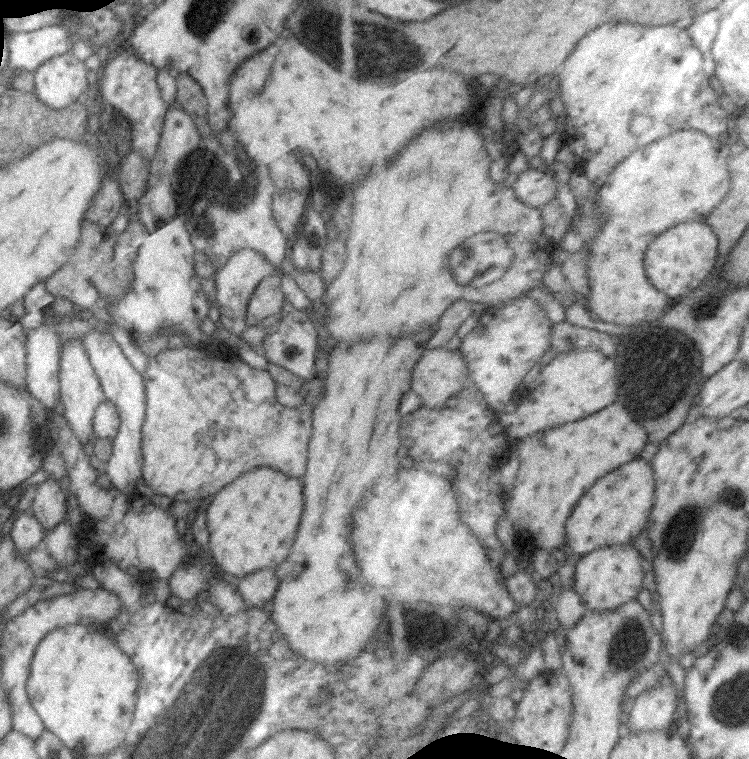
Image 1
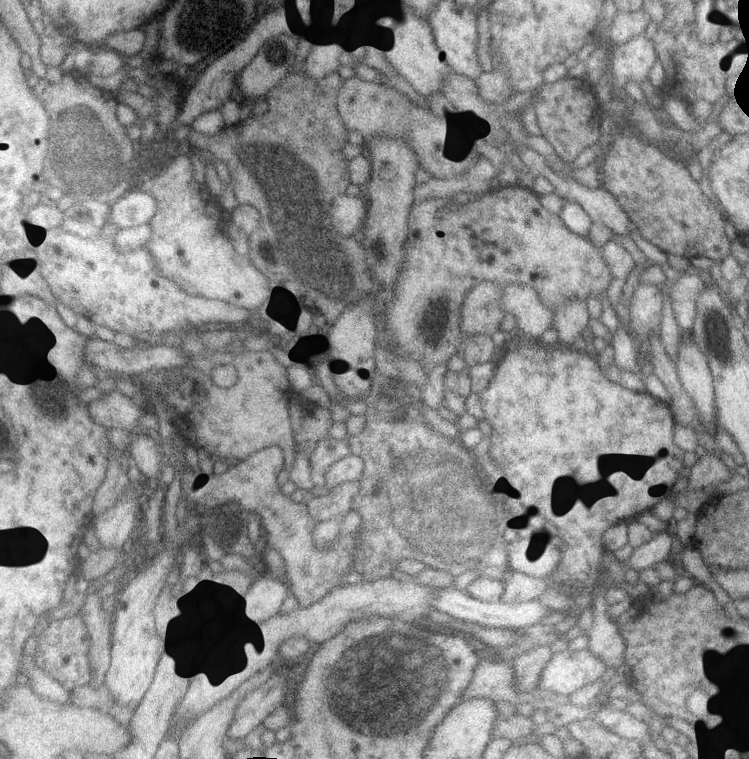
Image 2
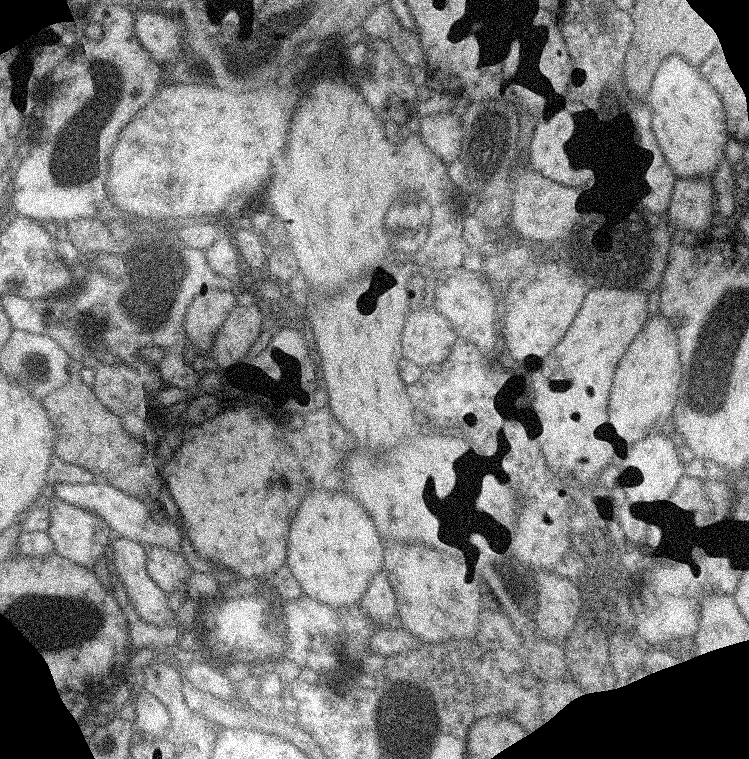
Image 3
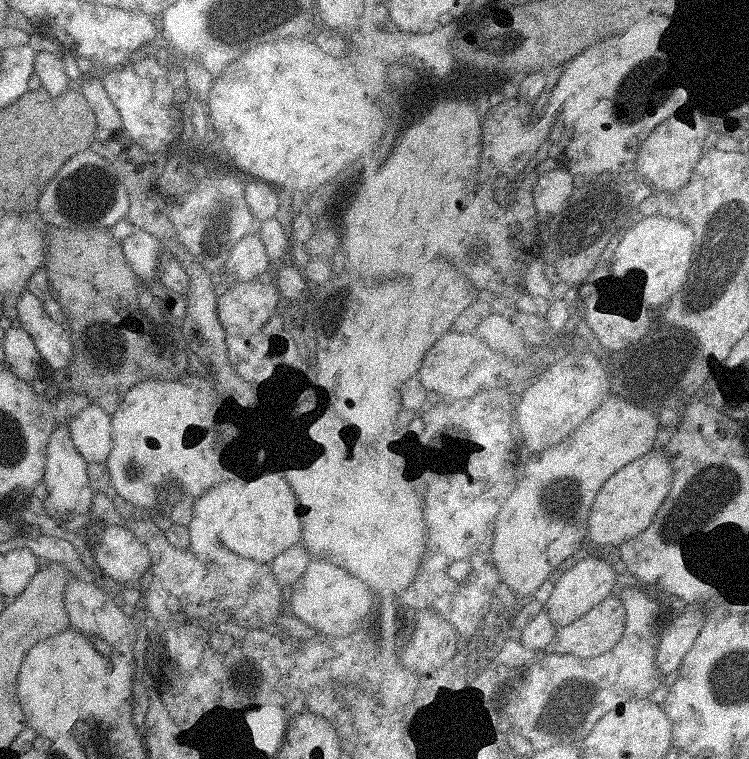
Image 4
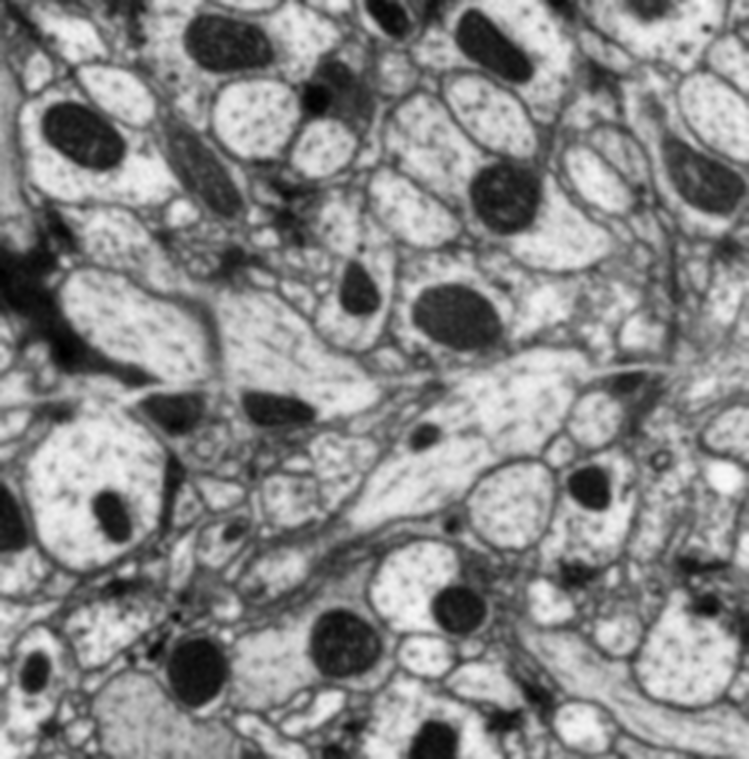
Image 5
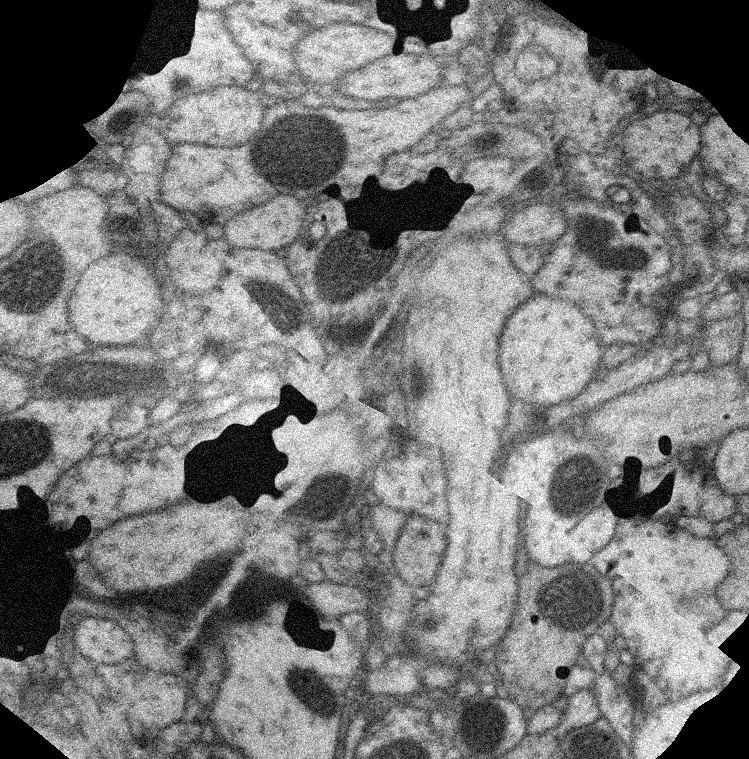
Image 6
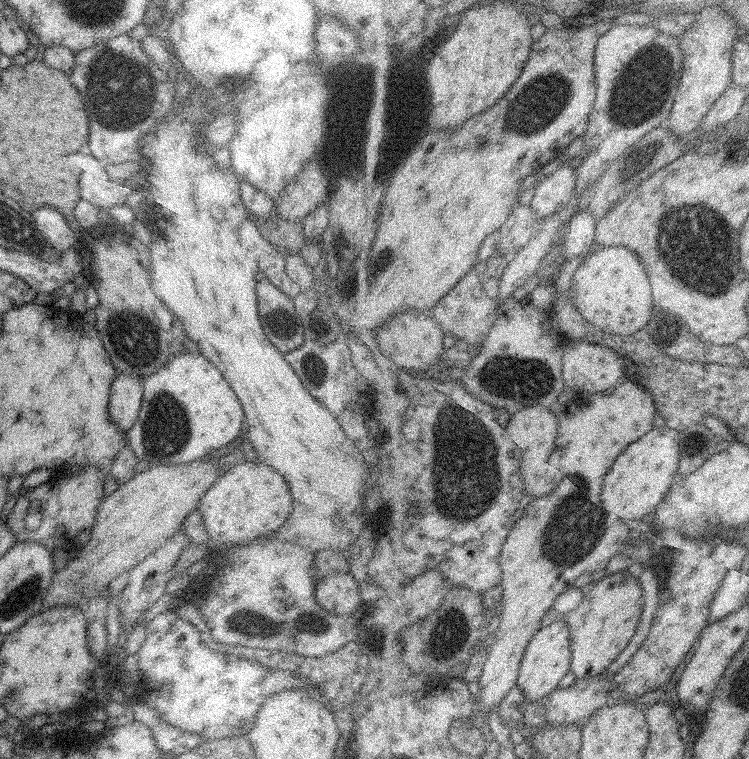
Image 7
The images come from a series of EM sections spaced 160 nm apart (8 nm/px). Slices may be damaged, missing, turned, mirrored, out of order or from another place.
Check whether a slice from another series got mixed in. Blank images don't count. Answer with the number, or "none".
2

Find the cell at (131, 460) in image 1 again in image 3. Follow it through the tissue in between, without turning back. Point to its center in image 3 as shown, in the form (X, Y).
(127, 517)

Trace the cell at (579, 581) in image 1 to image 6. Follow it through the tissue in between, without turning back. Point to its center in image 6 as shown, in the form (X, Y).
(399, 74)

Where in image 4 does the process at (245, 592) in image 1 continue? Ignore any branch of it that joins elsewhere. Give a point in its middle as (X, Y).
(289, 566)

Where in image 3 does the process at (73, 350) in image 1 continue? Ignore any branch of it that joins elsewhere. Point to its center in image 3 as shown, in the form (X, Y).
(129, 559)

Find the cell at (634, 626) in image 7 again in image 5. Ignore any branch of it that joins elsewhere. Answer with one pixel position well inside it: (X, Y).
(626, 154)

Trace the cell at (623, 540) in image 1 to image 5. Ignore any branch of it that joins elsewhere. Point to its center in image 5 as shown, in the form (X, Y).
(497, 117)

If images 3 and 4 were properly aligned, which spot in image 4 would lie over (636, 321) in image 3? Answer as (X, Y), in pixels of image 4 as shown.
(634, 453)

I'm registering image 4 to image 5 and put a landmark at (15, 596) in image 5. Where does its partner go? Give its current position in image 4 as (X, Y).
(180, 13)

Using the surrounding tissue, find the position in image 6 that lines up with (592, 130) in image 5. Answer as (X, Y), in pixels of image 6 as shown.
(309, 50)

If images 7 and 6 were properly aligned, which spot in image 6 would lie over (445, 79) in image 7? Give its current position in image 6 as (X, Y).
(157, 569)

